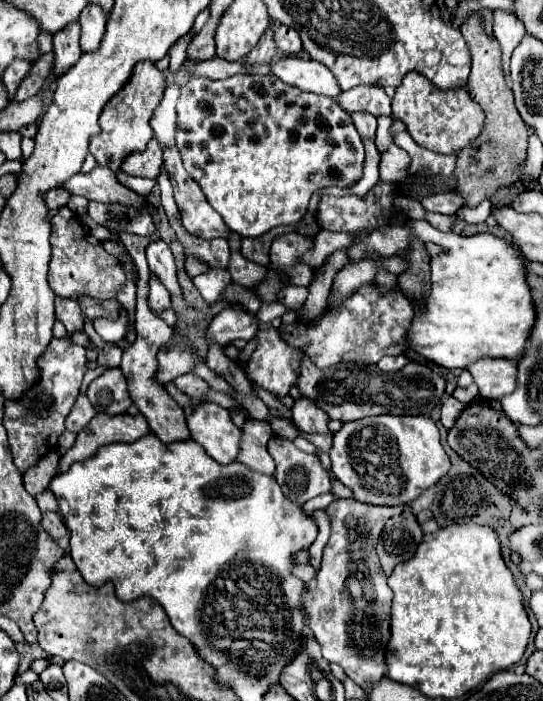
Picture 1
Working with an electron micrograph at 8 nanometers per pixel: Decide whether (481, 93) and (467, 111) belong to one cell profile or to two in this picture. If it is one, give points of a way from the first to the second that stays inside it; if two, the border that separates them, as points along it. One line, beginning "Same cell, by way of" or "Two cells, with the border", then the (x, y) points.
Two cells, with the border (457, 154), (461, 149), (467, 148), (475, 139), (481, 136), (486, 119), (485, 112), (480, 108), (479, 104), (476, 104), (471, 99), (466, 88)

